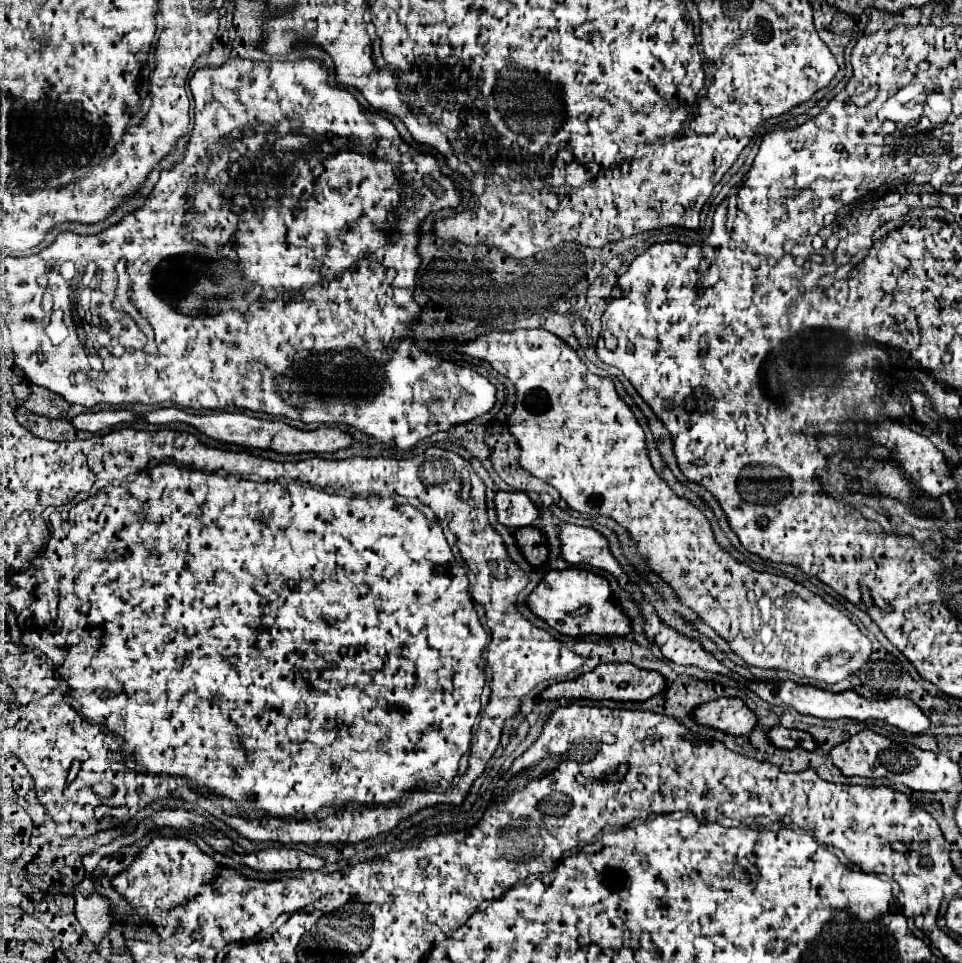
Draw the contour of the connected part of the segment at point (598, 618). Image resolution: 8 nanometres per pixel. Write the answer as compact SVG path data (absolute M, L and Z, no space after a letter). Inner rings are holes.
M567 567L563 571L549 569L543 577L543 581L537 585L537 589L527 597L527 605L531 611L549 623L555 631L563 635L631 635L631 619L625 615L625 611L617 605L615 599L611 599L611 585L605 577L599 577L591 571ZM583 605L589 607L587 615L573 615Z

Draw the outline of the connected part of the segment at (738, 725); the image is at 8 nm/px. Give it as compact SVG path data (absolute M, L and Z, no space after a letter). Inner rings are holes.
M721 697L693 711L697 723L721 729L729 735L745 735L757 727L757 715L739 697Z

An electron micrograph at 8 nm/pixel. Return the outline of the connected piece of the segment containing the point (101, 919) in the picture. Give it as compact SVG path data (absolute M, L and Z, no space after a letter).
M91 873L75 889L75 915L85 929L87 937L93 943L99 943L105 935L111 917L109 917L109 899L97 895L91 887Z

